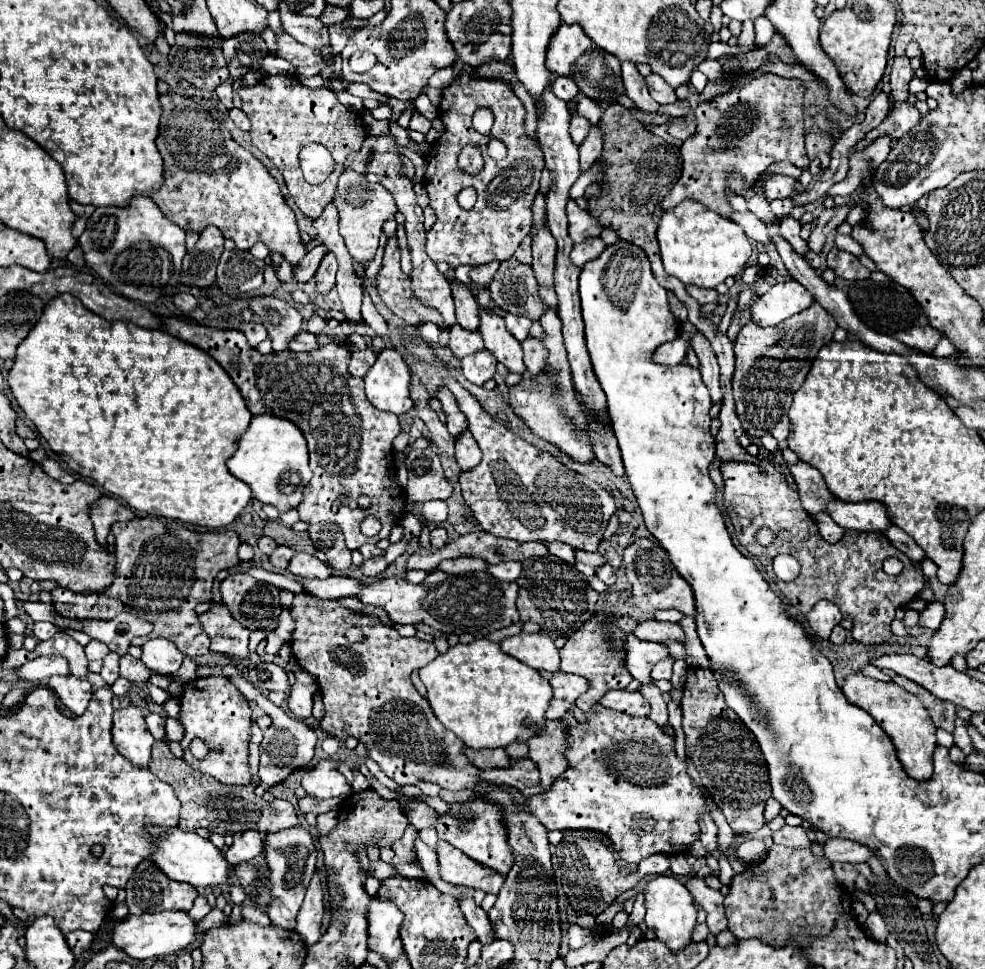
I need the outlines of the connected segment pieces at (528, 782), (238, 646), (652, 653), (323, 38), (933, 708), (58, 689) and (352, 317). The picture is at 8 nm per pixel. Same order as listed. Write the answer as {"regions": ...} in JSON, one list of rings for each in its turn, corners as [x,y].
{"regions":[[[[529,757],[511,759],[511,765],[505,769],[481,771],[481,779],[497,783],[497,785],[509,785],[509,787],[525,789],[525,787],[539,785],[539,769]]],[[[225,603],[211,605],[211,611],[199,615],[203,633],[211,639],[211,651],[225,653],[233,659],[245,659],[249,655],[249,629],[241,627],[229,613]]],[[[627,633],[625,637],[627,637],[627,669],[633,675],[633,679],[637,679],[641,685],[647,685],[651,667],[657,661],[669,657],[669,651],[661,643],[641,641],[631,633]]],[[[285,1],[279,3],[279,15],[281,15],[285,31],[295,41],[299,41],[303,45],[311,45],[313,49],[323,49],[325,45],[329,45],[329,29],[321,23],[321,19],[299,15],[299,13],[287,9]]],[[[893,677],[893,681],[897,685],[901,685],[905,691],[913,693],[923,705],[925,709],[929,711],[935,727],[939,729],[945,729],[947,733],[953,733],[953,721],[955,721],[955,705],[951,701],[941,701],[937,699],[935,695],[931,695],[927,689],[923,689],[921,685],[917,685],[915,681],[909,681],[909,679],[903,679],[903,677]]],[[[51,677],[49,685],[47,685],[57,697],[59,701],[73,713],[73,715],[83,715],[87,709],[87,703],[91,701],[93,695],[93,687],[89,685],[89,681],[79,679],[79,677]]],[[[337,283],[337,293],[341,297],[341,303],[343,303],[343,313],[347,315],[349,319],[349,327],[351,331],[357,329],[355,321],[361,319],[361,301],[363,301],[363,291],[361,287],[351,287],[351,285],[345,285],[345,283]]]]}

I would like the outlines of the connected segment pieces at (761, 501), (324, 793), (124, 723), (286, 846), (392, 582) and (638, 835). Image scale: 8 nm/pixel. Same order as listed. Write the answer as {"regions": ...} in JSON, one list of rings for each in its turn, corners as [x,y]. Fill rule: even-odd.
{"regions":[[[[727,461],[721,463],[721,473],[725,481],[725,507],[737,529],[737,541],[763,563],[765,571],[769,573],[769,577],[773,577],[773,581],[777,581],[775,585],[791,601],[791,605],[797,607],[801,613],[809,613],[817,601],[831,601],[841,609],[843,619],[853,619],[853,641],[863,645],[889,643],[893,637],[891,621],[895,619],[895,611],[911,603],[925,587],[923,573],[913,565],[913,561],[909,561],[907,555],[895,549],[883,533],[845,535],[843,541],[839,541],[837,545],[829,545],[827,541],[823,541],[813,517],[801,507],[799,493],[791,489],[785,483],[785,477],[767,461],[759,461],[755,465]],[[747,497],[757,499],[757,515],[751,515],[751,511],[747,511],[747,505],[741,505],[741,501]],[[761,527],[771,529],[771,545],[761,545],[757,541],[757,531]],[[779,553],[793,555],[801,565],[799,577],[791,583],[783,583],[773,575],[771,563]],[[887,557],[897,557],[903,563],[901,575],[893,577],[881,569],[881,563]]],[[[321,759],[311,771],[303,775],[303,789],[307,795],[317,799],[333,799],[333,797],[349,797],[353,793],[349,781],[337,769],[339,761]]],[[[129,705],[117,709],[113,715],[113,745],[115,749],[137,767],[147,767],[151,759],[153,737],[145,725],[141,707]]],[[[291,827],[281,829],[275,833],[265,835],[265,861],[269,869],[271,881],[271,903],[269,903],[269,917],[271,925],[281,929],[295,929],[295,917],[305,897],[305,889],[315,873],[315,859],[317,849],[313,835],[305,827]]],[[[433,571],[431,577],[427,577],[423,583],[413,585],[403,577],[387,577],[371,585],[363,585],[357,579],[345,577],[345,575],[331,575],[323,581],[313,579],[297,579],[305,593],[319,597],[319,599],[345,599],[355,597],[365,605],[383,607],[385,613],[393,623],[423,623],[433,629],[439,629],[447,635],[463,635],[471,633],[475,637],[485,637],[497,629],[509,627],[511,623],[519,621],[519,613],[515,607],[517,599],[517,583],[505,583],[499,581],[485,571],[479,573],[459,573],[459,575],[447,575]]],[[[593,705],[585,713],[587,721],[569,727],[565,759],[567,769],[553,779],[553,785],[539,795],[533,795],[525,801],[525,809],[535,815],[547,831],[565,831],[565,829],[581,829],[581,831],[597,831],[611,839],[613,849],[627,863],[637,865],[641,859],[663,853],[677,855],[685,853],[693,841],[699,839],[699,813],[707,811],[705,799],[699,789],[693,785],[685,771],[685,761],[679,761],[675,755],[675,741],[667,733],[663,733],[651,719],[647,717],[631,717],[625,713],[617,713],[605,709],[603,705]]]]}

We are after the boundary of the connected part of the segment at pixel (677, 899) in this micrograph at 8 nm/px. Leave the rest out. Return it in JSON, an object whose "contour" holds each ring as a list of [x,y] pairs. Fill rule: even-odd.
{"contour":[[[659,875],[651,879],[645,887],[645,925],[657,933],[657,939],[667,943],[671,951],[685,949],[691,943],[691,931],[695,929],[697,909],[693,905],[691,893],[685,889],[681,879],[671,875]]]}

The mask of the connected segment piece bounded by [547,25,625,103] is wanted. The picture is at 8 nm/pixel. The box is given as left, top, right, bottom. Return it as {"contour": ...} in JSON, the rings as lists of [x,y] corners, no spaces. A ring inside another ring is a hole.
{"contour":[[[561,25],[557,29],[557,33],[551,37],[551,43],[547,49],[547,69],[551,73],[559,73],[561,77],[575,77],[573,81],[577,81],[579,85],[589,83],[589,85],[597,87],[599,91],[583,91],[587,97],[595,99],[597,103],[603,103],[603,101],[611,103],[611,101],[615,101],[617,95],[625,93],[623,79],[621,79],[621,61],[615,55],[599,49],[583,33],[583,29],[579,25]]]}

